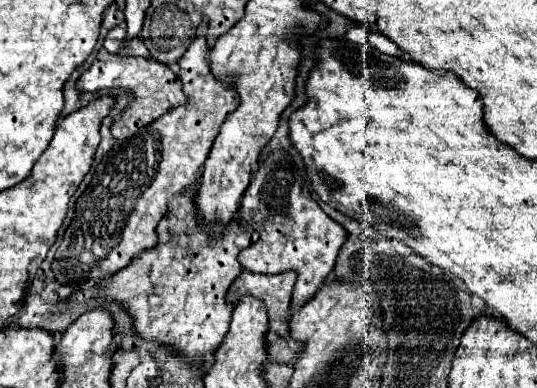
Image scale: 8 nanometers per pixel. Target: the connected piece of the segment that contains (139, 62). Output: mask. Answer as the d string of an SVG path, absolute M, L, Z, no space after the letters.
M101 49L91 65L89 71L83 73L83 77L79 79L77 87L81 91L99 91L99 89L113 89L113 87L125 87L131 89L135 93L135 101L125 109L121 121L115 121L111 127L111 133L115 139L123 141L133 137L141 127L153 123L155 119L159 119L163 113L169 113L171 109L185 105L189 99L183 93L183 83L179 81L179 77L163 63L153 61L153 59L143 59L143 57L121 57L121 55L113 55L107 53L105 49Z

